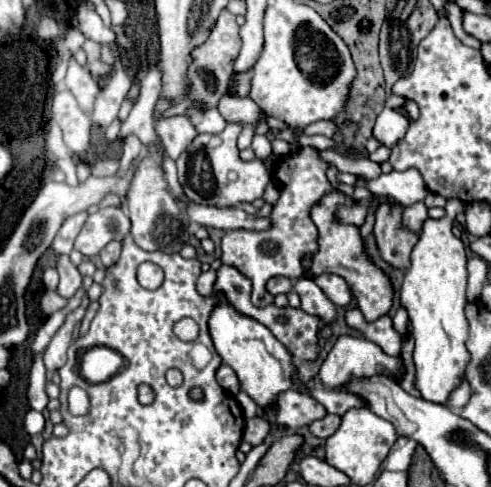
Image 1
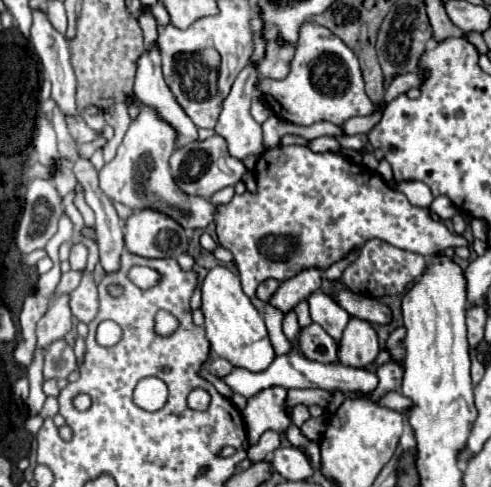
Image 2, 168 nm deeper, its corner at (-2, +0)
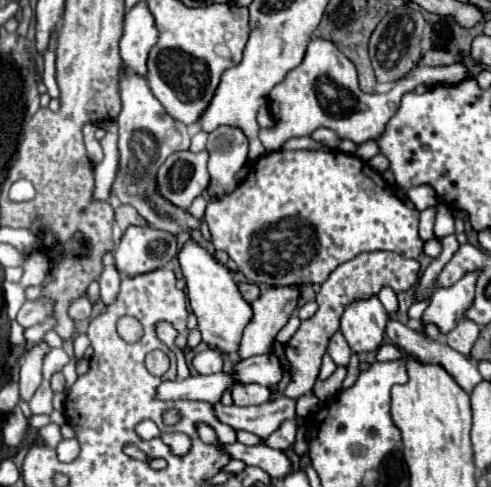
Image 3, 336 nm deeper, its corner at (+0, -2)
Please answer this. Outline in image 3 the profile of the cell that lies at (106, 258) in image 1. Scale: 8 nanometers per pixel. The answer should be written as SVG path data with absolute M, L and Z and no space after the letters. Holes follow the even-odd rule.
M111 252L105 254L103 264L105 264L105 270L103 270L101 278L99 278L99 286L101 286L101 300L103 300L105 306L109 306L119 294L119 280L121 280L121 276L117 274L117 270L113 270L113 256L111 256Z

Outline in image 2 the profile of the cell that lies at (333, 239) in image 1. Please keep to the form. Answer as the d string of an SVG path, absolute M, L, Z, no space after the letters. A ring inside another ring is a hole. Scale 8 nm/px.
M307 268L297 276L281 282L279 290L273 294L269 302L275 304L281 312L289 312L297 306L297 302L305 300L311 292L319 290L321 280L323 280L323 272L319 268Z

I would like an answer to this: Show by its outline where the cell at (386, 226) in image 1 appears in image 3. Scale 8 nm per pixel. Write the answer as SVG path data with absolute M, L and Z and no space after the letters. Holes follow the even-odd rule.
M379 250L373 254L359 254L353 260L335 268L329 274L329 278L321 284L321 290L317 292L315 300L319 304L319 310L315 312L315 316L301 322L295 336L285 346L287 360L293 366L293 380L283 394L287 398L299 398L313 390L313 382L319 376L319 368L321 368L321 356L327 350L327 342L339 330L341 310L349 302L353 302L353 298L369 298L369 294L379 294L383 286L391 286L395 292L405 292L413 284L417 284L417 280L419 280L419 262L409 260L397 252Z

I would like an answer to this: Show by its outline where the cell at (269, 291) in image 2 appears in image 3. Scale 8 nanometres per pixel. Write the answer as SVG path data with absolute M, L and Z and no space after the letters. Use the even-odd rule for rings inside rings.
M237 282L237 288L241 292L241 296L247 300L247 302L253 302L257 296L259 296L259 288L255 284L247 284L247 282Z

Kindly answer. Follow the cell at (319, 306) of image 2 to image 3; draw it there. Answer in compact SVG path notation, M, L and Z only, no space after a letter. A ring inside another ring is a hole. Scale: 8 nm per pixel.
M337 332L337 334L333 334L333 338L329 340L329 354L331 354L331 358L333 358L333 362L337 364L337 366L347 366L349 364L349 356L351 356L351 348L349 348L349 344L347 344L347 340L343 338L343 334L341 332Z

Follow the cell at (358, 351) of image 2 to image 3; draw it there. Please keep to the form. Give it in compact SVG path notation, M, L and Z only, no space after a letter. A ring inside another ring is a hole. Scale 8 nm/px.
M371 296L353 300L345 308L339 330L343 332L353 352L373 352L381 346L387 320L387 310L377 296Z

